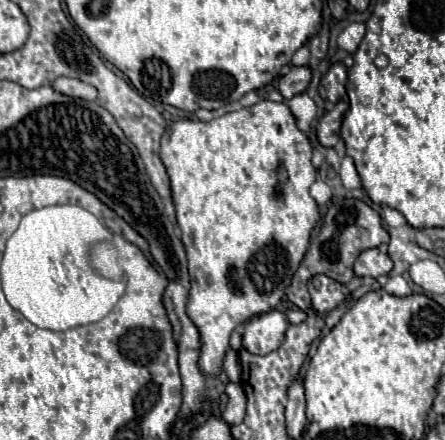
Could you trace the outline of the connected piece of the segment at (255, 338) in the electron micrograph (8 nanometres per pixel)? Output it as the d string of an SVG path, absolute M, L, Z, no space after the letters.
M271 310L265 314L259 314L251 318L243 328L243 348L251 354L269 354L279 348L279 344L285 338L285 330L289 326L289 320L283 312Z

